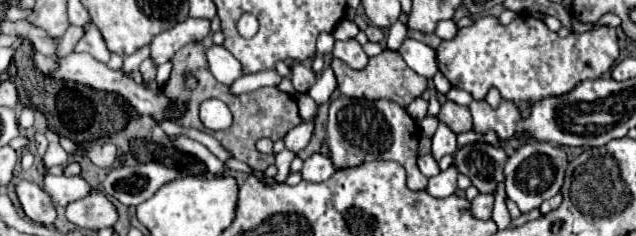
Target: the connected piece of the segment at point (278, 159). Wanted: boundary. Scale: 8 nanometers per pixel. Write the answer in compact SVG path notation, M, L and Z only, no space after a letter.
M283 150L279 152L279 154L275 154L275 164L277 164L277 168L279 168L279 172L277 172L277 176L275 176L277 182L285 182L287 174L290 174L290 165L293 158L295 158L295 154L289 152L289 150Z

